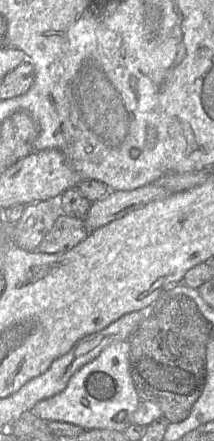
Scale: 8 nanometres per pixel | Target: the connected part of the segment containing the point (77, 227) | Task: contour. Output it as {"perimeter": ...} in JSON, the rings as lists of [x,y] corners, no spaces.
{"perimeter":[[[60,214],[37,251],[47,254],[66,252],[89,236],[84,220]]]}

